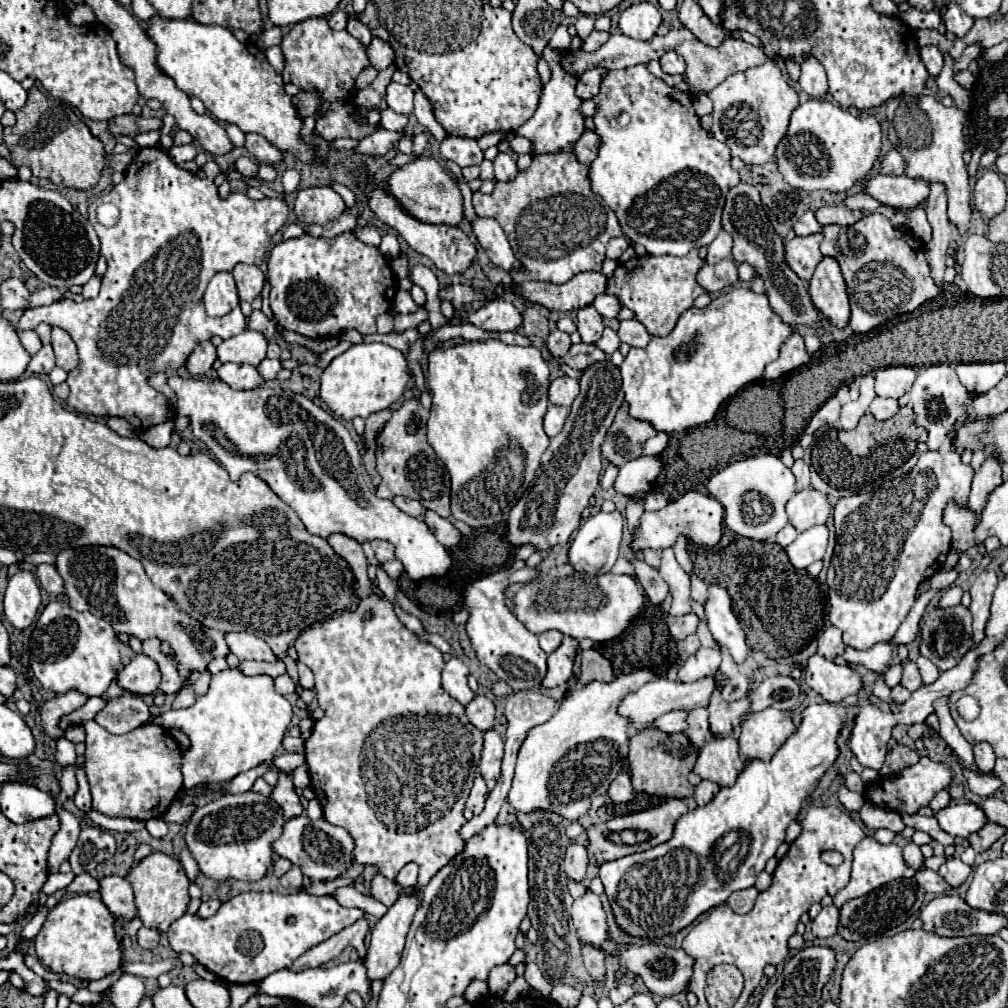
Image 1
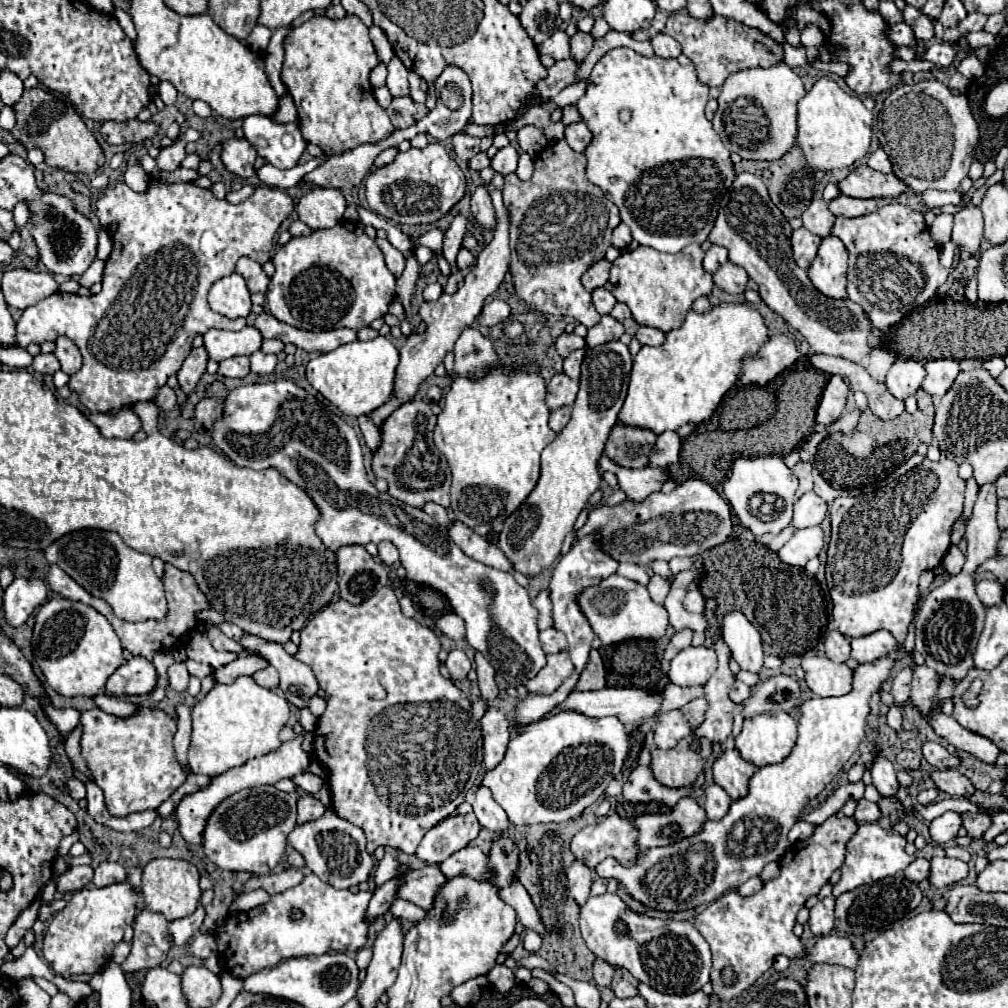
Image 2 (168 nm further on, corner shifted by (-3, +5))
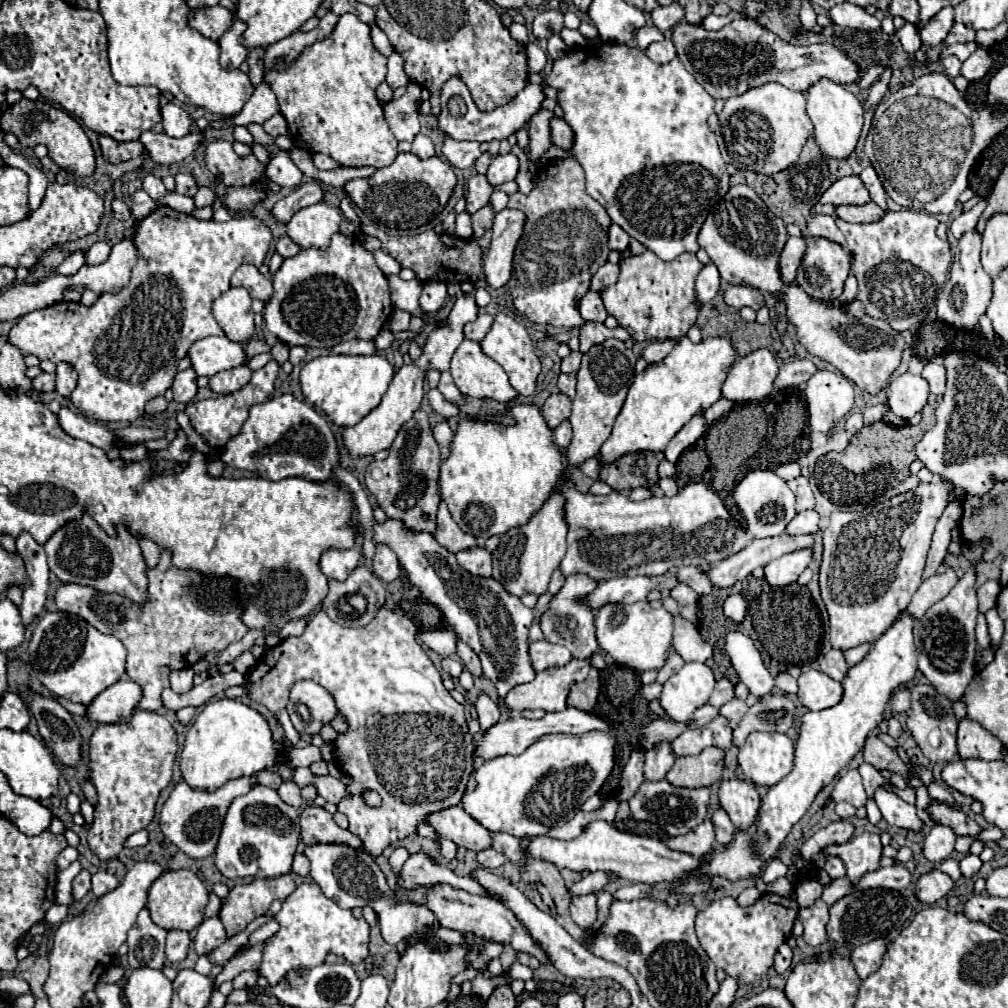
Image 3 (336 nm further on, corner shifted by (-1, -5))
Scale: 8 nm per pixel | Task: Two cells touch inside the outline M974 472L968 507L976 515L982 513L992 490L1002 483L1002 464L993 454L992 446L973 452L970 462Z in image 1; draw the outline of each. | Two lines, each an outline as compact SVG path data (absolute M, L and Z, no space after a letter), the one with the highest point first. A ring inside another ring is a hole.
M992 446L983 448L973 452L973 456L970 462L973 472L977 472L983 465L985 459L990 456L990 453L993 453Z
M990 453L990 456L985 459L981 468L977 472L974 472L968 498L968 507L976 515L982 513L992 490L1001 485L1001 465L995 455Z

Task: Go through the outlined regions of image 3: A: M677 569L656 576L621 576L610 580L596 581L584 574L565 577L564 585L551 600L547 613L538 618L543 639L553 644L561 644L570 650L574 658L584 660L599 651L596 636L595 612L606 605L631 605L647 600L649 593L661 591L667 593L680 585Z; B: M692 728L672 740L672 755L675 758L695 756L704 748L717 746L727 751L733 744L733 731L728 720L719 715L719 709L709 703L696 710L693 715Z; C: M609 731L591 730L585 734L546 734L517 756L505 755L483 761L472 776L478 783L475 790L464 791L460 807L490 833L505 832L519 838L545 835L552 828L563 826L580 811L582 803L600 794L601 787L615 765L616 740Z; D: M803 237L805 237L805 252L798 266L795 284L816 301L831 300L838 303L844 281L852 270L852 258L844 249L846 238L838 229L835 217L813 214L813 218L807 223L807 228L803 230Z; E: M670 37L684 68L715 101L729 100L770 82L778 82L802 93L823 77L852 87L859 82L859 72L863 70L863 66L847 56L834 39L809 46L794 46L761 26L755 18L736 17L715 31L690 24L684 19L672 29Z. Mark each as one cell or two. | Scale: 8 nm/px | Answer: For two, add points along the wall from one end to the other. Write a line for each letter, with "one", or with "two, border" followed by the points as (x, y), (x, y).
A: two, border (597, 581), (577, 601), (594, 613)
B: two, border (719, 715), (706, 724), (692, 727)
C: one
D: two, border (805, 237), (820, 235), (843, 246)
E: one

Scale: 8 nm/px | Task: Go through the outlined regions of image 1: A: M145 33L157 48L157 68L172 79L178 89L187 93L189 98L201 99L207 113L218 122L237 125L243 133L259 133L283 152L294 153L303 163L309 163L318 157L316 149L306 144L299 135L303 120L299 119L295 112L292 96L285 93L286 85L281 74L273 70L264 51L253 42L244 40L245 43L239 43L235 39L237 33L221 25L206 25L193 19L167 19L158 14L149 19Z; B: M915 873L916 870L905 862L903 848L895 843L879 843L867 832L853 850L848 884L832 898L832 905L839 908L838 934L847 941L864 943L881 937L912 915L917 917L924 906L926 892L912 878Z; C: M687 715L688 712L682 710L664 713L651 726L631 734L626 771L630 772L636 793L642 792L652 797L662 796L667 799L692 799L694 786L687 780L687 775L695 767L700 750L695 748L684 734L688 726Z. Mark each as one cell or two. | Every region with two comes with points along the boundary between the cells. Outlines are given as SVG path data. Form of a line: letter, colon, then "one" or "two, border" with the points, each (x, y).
A: one
B: two, border (911, 878), (894, 878), (865, 894), (847, 900), (839, 908)
C: two, border (650, 726), (668, 733), (683, 733)

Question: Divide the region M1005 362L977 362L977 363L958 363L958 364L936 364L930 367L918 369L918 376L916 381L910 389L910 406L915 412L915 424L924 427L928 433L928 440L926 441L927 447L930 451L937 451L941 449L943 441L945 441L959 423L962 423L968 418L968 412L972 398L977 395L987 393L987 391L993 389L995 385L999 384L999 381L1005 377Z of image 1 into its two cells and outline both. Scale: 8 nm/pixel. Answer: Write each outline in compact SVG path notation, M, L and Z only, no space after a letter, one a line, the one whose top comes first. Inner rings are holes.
M1003 361L958 363L955 372L969 395L975 398L999 384L1006 374L1005 364Z
M936 364L918 369L916 381L910 389L910 406L915 412L915 424L924 427L928 433L927 447L930 451L941 449L945 441L959 423L968 418L972 396L959 381L955 372L956 364Z

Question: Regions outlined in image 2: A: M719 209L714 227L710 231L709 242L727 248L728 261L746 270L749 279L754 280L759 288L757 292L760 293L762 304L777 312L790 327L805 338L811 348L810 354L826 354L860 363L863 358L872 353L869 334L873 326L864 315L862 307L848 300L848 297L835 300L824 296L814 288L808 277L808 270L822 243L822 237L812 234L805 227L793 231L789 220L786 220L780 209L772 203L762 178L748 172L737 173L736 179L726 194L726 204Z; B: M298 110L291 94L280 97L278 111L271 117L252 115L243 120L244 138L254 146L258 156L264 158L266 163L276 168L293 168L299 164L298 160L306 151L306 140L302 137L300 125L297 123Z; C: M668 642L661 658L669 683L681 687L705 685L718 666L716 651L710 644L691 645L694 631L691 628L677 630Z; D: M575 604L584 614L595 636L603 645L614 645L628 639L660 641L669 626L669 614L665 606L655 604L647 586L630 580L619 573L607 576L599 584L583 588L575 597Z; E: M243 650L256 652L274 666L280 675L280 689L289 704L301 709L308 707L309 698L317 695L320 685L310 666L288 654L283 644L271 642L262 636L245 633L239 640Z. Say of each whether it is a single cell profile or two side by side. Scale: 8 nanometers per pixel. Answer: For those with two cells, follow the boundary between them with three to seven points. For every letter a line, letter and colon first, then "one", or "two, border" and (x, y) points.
A: two, border (792, 230), (790, 246), (793, 259), (800, 267), (807, 271)
B: two, border (271, 116), (273, 119), (283, 123), (296, 123)
C: two, border (691, 645), (684, 647), (669, 662), (666, 668)
D: one
E: one

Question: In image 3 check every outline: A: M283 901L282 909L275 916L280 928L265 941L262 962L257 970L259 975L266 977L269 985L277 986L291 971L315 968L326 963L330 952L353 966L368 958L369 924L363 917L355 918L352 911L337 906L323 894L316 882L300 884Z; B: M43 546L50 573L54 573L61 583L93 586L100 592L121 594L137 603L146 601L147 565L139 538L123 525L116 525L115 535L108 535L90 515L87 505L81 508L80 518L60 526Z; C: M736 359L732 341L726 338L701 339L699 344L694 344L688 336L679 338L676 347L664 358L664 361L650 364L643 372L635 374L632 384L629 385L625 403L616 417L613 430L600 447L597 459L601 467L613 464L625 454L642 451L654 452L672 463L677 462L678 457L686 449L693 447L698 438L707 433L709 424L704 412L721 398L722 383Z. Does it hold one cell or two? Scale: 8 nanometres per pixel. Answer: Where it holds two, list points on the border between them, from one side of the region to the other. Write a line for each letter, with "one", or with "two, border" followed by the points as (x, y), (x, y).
A: one
B: one
C: two, border (703, 412), (695, 413), (669, 440), (665, 450), (660, 454)

